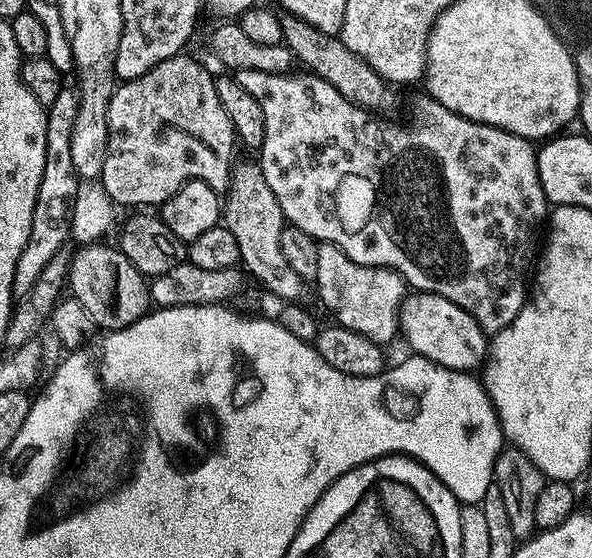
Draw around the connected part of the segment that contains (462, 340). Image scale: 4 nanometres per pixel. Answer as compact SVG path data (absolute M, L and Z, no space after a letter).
M416 290L411 294L404 296L398 311L398 332L402 338L404 335L405 342L412 347L411 351L444 368L472 370L476 363L477 367L481 363L482 353L473 351L470 346L475 331L472 321L475 318L453 300L448 300L433 290Z

